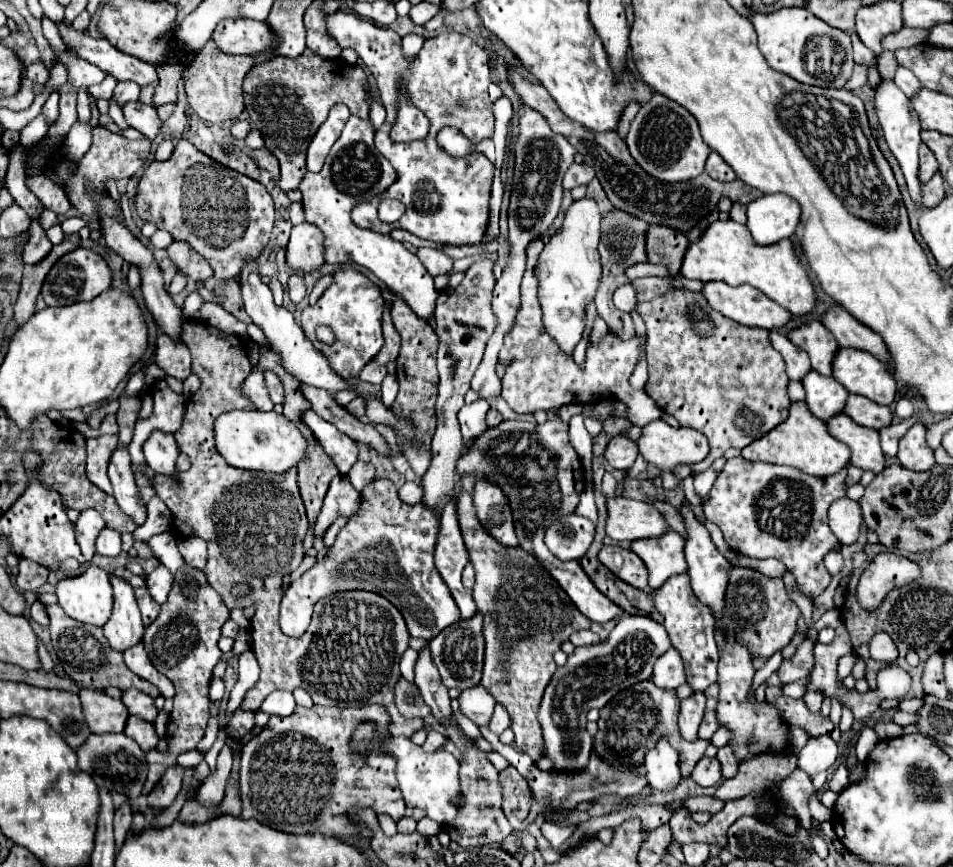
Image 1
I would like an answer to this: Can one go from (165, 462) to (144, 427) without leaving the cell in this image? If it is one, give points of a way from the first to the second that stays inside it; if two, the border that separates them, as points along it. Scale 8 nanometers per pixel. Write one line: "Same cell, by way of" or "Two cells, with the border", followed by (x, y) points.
Two cells, with the border (149, 468), (143, 453), (143, 445), (149, 438), (151, 431), (161, 430), (166, 431), (166, 434), (174, 434)

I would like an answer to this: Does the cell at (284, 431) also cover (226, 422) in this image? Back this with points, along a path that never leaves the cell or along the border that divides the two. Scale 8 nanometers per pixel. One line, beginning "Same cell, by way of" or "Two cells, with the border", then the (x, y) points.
Same cell, by way of (282, 425)

